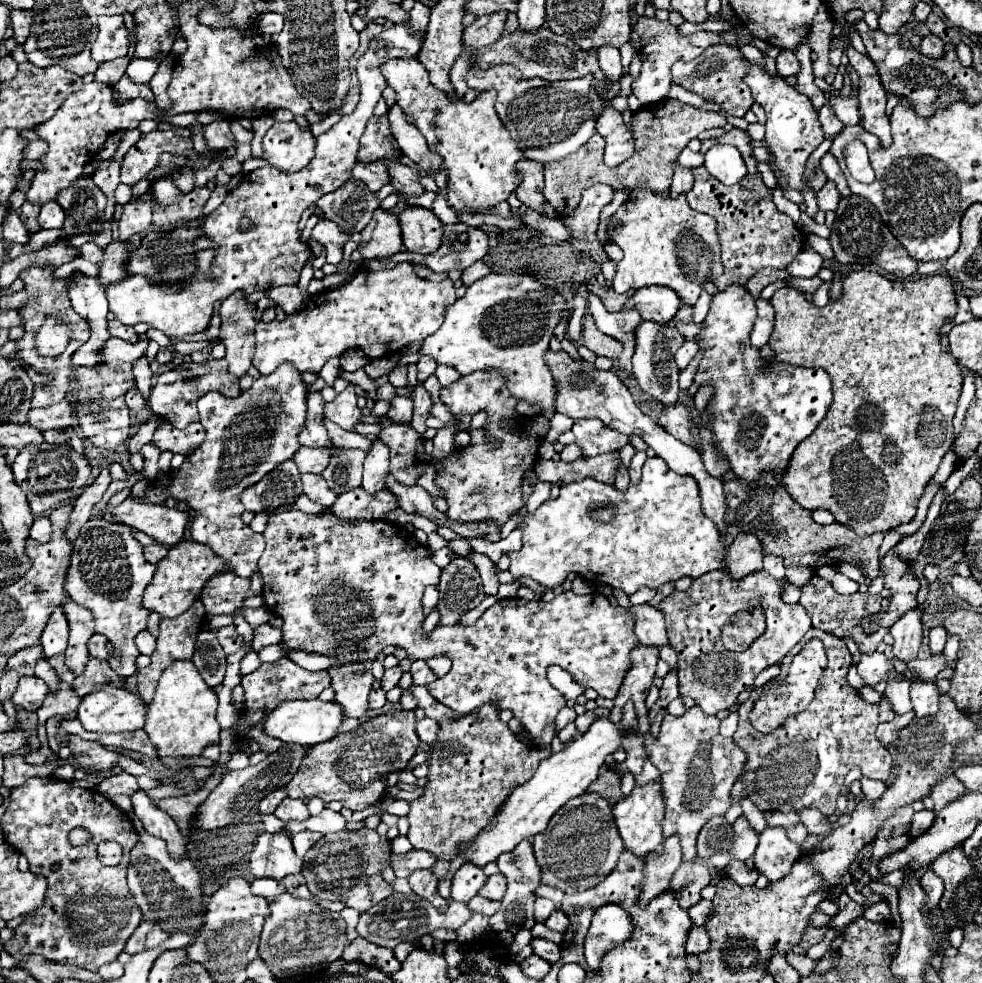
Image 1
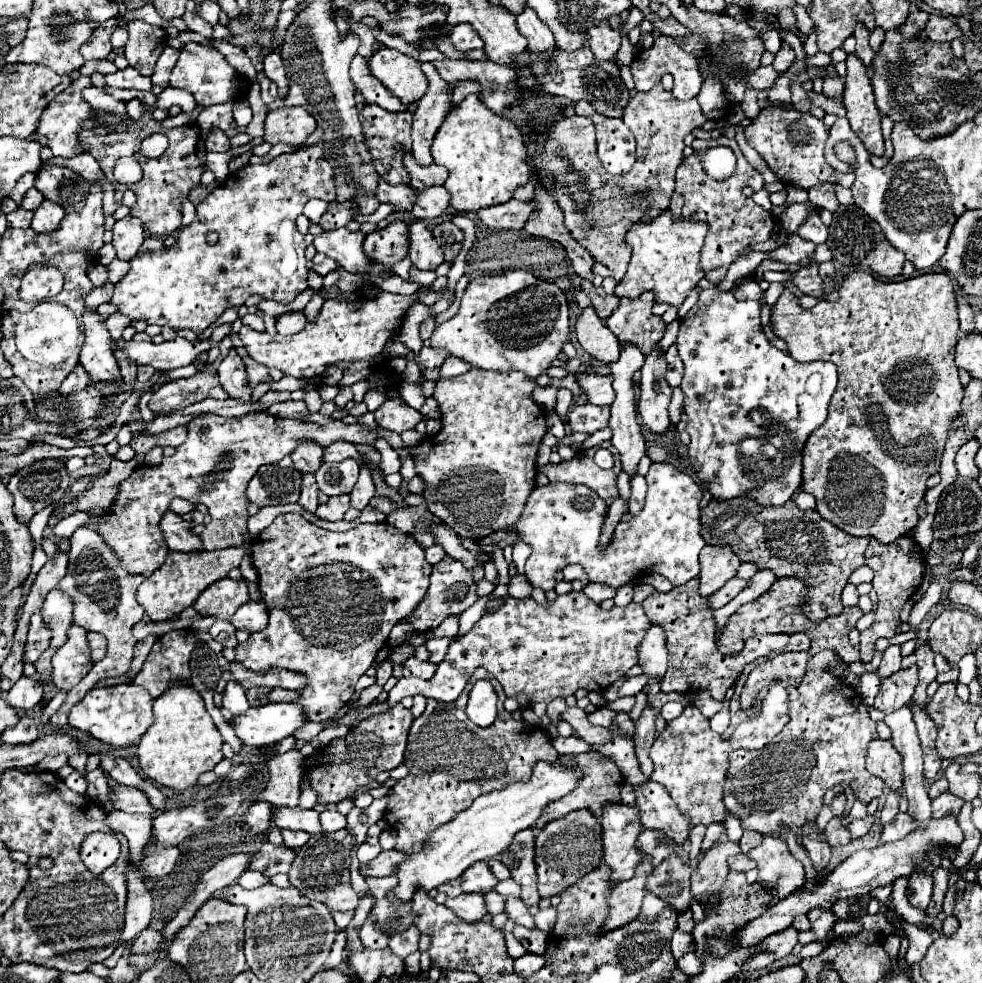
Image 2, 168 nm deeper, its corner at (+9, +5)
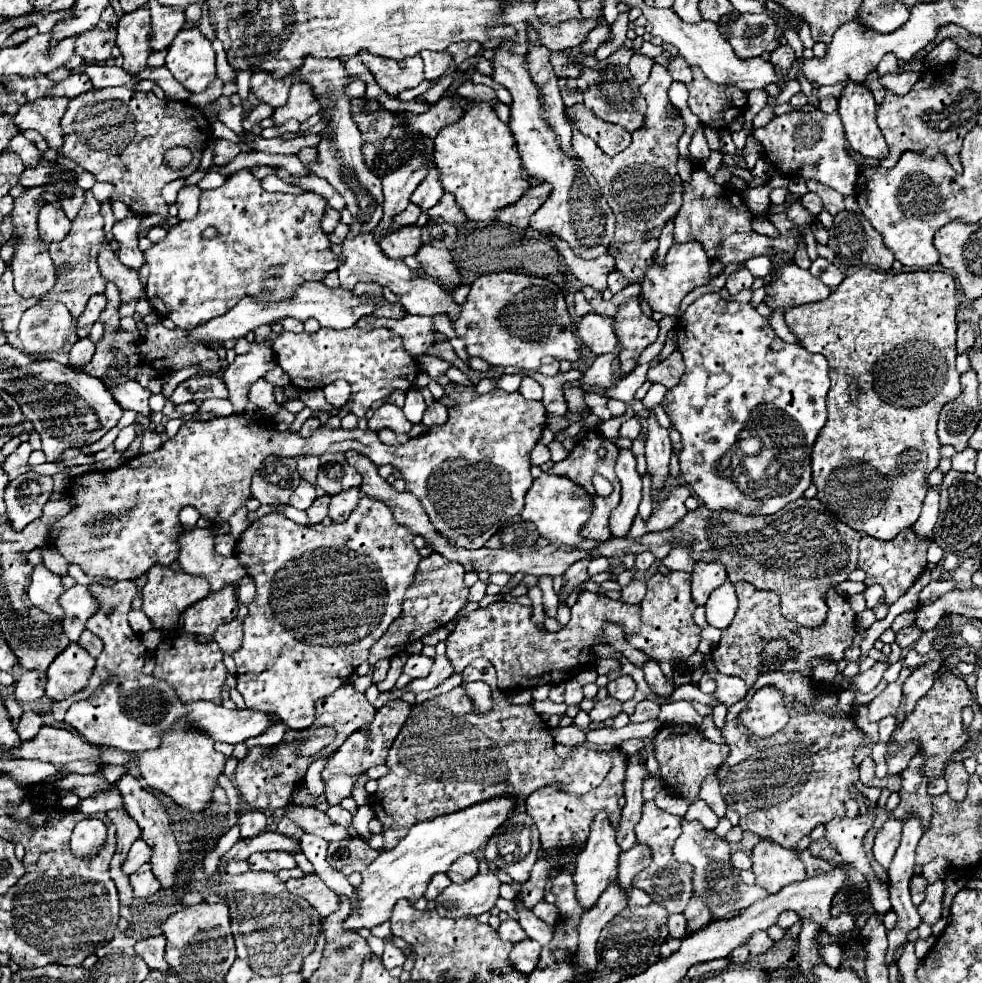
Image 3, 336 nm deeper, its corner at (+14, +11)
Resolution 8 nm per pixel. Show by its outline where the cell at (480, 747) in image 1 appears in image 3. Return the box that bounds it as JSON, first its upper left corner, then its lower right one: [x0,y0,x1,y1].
[370,658,612,850]

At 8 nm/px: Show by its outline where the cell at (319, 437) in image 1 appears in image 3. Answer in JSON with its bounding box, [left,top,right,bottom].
[298,456,320,484]

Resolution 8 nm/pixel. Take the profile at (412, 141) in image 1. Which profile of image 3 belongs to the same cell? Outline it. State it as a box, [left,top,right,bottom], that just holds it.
[410,166,444,210]

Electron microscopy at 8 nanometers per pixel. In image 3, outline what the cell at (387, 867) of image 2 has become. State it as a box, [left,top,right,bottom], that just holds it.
[328,836,382,876]

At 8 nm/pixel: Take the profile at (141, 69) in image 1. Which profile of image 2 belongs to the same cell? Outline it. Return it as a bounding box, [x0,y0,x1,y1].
[105,66,151,90]

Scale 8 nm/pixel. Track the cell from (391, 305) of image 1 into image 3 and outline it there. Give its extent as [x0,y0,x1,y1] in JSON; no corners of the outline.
[254,326,420,418]

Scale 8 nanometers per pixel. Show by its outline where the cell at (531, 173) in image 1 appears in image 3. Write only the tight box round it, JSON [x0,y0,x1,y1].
[546,234,614,290]

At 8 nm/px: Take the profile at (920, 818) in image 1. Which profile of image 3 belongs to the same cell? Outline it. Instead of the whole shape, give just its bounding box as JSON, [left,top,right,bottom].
[872,816,900,868]

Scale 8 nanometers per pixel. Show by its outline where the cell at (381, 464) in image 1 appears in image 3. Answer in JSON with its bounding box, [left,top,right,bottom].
[328,488,360,522]

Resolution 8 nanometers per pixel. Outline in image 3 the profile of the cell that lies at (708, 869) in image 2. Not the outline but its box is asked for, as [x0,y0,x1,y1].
[684,894,712,932]

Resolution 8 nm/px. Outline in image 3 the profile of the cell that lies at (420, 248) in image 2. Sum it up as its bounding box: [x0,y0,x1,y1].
[416,244,460,288]

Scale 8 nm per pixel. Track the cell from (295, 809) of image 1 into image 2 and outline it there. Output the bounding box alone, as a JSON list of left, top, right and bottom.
[273,808,321,834]

